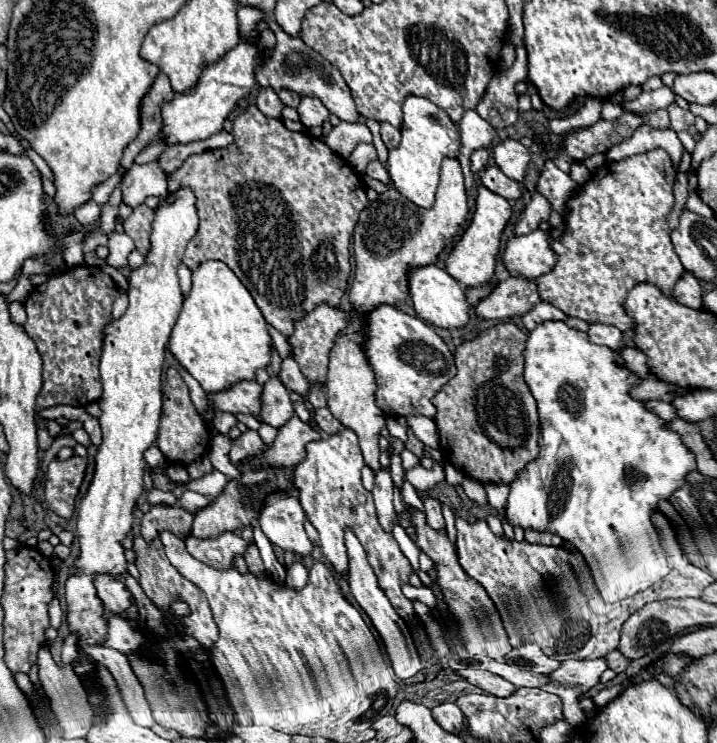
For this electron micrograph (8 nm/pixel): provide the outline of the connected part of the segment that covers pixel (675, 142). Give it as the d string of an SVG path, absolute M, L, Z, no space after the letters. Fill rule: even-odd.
M641 124L629 140L623 140L621 144L613 146L611 150L607 150L605 156L607 156L607 160L623 160L627 156L641 154L641 152L647 152L653 148L667 150L673 160L673 166L679 168L683 146L681 146L681 140L677 138L675 130L671 130L671 128L659 130L659 128L651 128L649 124Z

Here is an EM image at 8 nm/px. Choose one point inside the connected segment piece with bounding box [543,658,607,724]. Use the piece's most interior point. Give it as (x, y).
(573, 678)

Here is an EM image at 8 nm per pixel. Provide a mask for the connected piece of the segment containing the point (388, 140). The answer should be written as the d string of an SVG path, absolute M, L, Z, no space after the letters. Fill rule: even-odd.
M381 122L381 138L385 142L387 148L395 148L401 140L401 134L399 134L399 128L391 126L389 122Z

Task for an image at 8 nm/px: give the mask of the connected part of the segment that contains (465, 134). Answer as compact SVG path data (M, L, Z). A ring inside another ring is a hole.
M467 110L463 114L463 120L459 124L459 134L461 134L461 150L459 150L459 162L463 166L463 176L465 176L465 188L471 190L473 186L473 172L469 170L469 156L479 150L487 148L493 140L495 128L485 122L475 110Z

